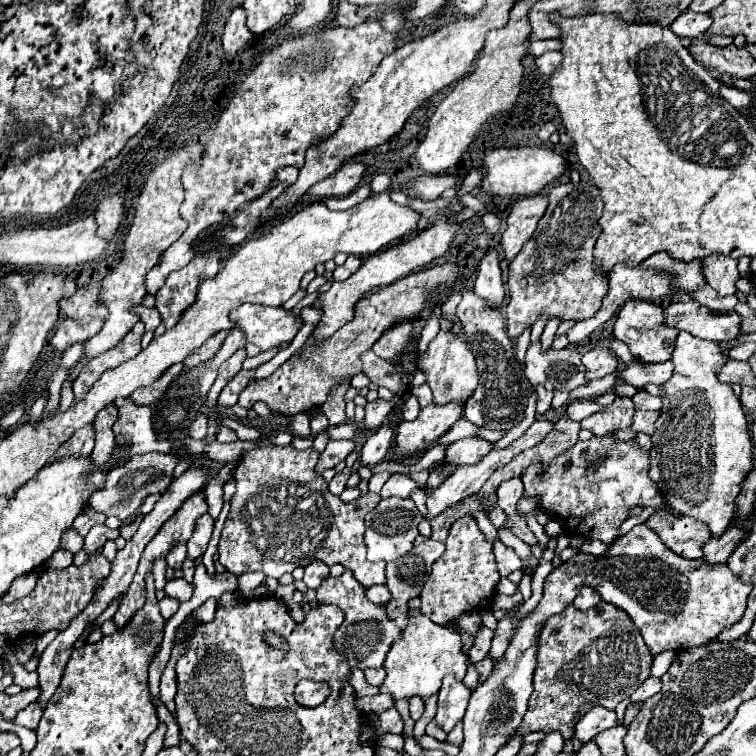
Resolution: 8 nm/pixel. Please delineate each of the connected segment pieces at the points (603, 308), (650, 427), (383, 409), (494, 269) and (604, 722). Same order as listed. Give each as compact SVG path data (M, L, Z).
M618 263L618 265L610 271L610 275L608 275L608 293L604 295L598 313L596 313L592 319L576 321L576 325L566 333L566 337L568 337L570 343L578 343L578 341L586 339L592 331L596 331L600 325L604 325L604 323L614 315L614 311L618 311L628 299L650 301L650 299L658 299L658 297L674 295L674 293L678 293L678 291L670 287L668 275L664 275L664 273L656 273L656 271L644 271L644 269L640 269L640 267L628 267L626 263Z
M636 411L634 413L634 419L632 419L632 425L630 429L632 431L642 431L642 433L652 433L654 431L654 421L658 417L658 411Z
M388 401L368 403L366 415L364 415L364 421L362 421L362 429L368 431L368 433L376 431L382 425L382 421L390 415L390 411L392 411L392 403L388 403Z
M490 251L482 259L482 263L478 267L474 293L480 295L482 299L486 299L486 305L490 309L500 307L500 303L504 299L504 283L502 283L502 271L500 271L500 261L498 261L496 251Z
M596 705L596 707L592 707L592 709L576 723L574 737L578 737L582 743L588 743L588 741L592 741L600 731L604 731L604 729L608 729L608 727L614 727L616 721L618 721L616 711Z

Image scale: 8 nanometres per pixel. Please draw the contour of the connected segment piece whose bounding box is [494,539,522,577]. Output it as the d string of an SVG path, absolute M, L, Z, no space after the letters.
M496 539L496 543L494 543L494 555L496 555L496 561L498 561L498 571L504 577L510 575L514 569L520 569L522 567L522 561L516 557L514 549L504 547L500 539Z

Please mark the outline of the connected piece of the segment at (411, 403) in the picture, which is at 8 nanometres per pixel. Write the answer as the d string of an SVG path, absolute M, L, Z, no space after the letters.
M410 395L406 401L404 401L404 407L402 407L402 419L404 421L412 421L416 419L420 413L420 407L418 407L418 399L414 395Z

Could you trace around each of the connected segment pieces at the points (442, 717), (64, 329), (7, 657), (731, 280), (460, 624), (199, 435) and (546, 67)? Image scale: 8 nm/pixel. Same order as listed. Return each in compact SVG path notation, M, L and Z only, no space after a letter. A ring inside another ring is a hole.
M446 675L438 691L438 709L434 717L436 725L446 733L450 733L456 727L456 723L464 717L468 699L470 699L470 689L464 683L452 679L452 675Z
M94 319L92 323L86 323L86 325L80 325L76 321L62 321L56 331L54 331L54 337L52 337L52 345L58 349L58 351L66 351L70 349L74 343L82 343L82 341L88 341L90 337L94 337L102 327L102 319Z
M10 651L10 653L4 653L4 661L10 665L10 671L14 673L14 683L18 685L18 687L36 687L38 685L38 675L36 675L36 671L26 671L18 661L16 661L16 657L14 657L14 653Z
M710 255L708 259L704 259L702 269L706 283L716 289L720 297L736 293L736 281L740 279L736 259L728 259L726 255Z
M473 611L475 613L466 613L460 616L460 618L456 621L457 630L464 629L465 632L476 635L480 625L482 625L482 620L480 619L480 615L476 613L477 611Z
M198 413L198 415L192 419L192 423L190 423L190 427L188 427L188 435L190 435L192 439L204 439L204 435L206 435L206 415Z
M550 51L550 53L544 53L542 57L536 59L538 69L548 77L560 67L560 63L562 63L562 53L560 51Z

